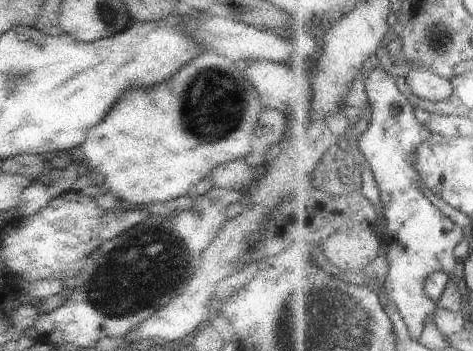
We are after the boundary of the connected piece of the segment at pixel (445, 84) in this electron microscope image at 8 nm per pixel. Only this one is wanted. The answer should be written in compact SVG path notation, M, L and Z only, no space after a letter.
M417 67L406 79L411 91L430 101L447 100L455 92L452 78L437 74L429 68Z

